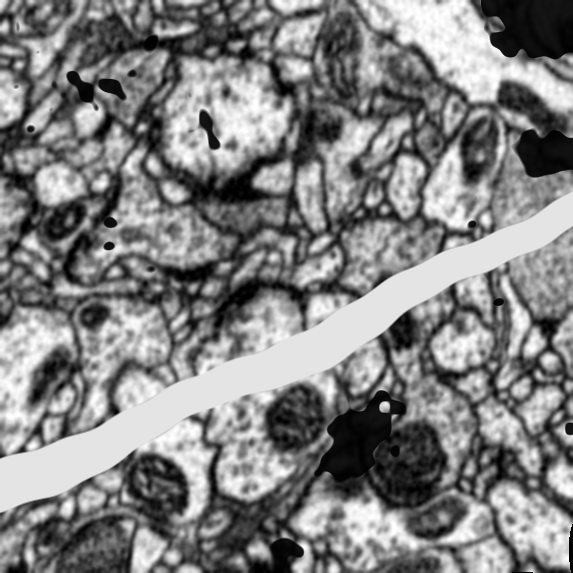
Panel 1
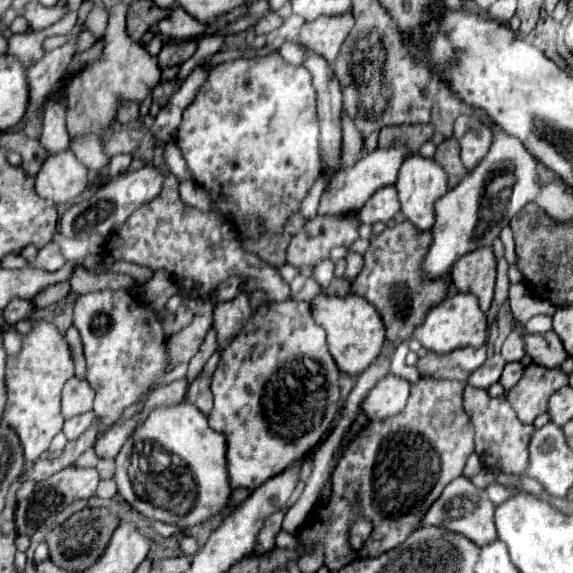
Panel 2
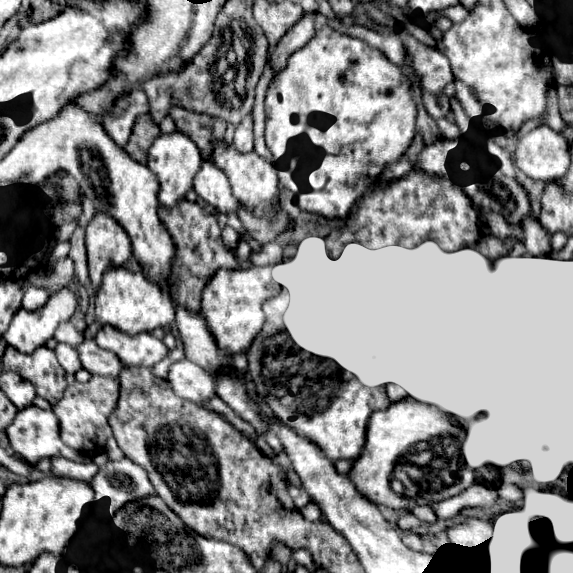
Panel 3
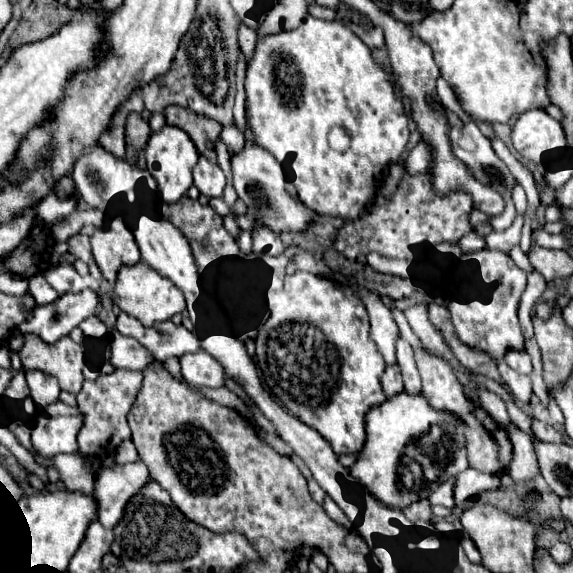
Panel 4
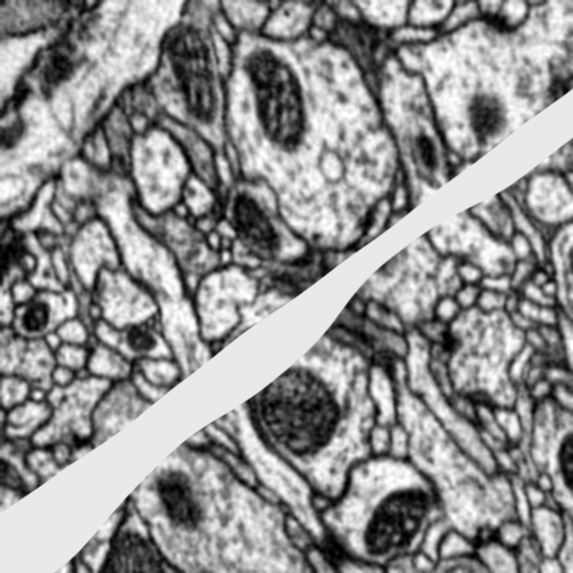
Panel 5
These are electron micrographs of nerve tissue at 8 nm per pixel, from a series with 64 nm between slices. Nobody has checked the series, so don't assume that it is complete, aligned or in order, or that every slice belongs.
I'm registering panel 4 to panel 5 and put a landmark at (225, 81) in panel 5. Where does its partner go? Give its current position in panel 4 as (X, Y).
(237, 71)

